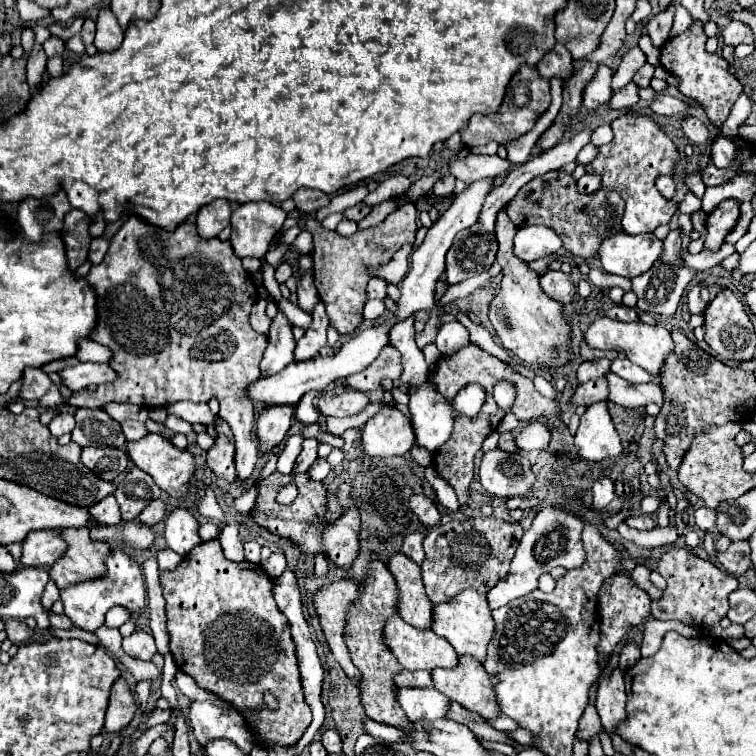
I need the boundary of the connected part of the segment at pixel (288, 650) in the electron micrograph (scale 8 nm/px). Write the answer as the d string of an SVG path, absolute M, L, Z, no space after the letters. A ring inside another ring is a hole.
M208 540L196 546L180 566L168 574L160 574L160 584L166 598L170 652L176 666L190 674L200 688L208 688L222 694L224 700L232 702L236 708L260 706L260 716L256 722L256 744L276 742L280 746L296 744L304 730L312 722L310 706L304 700L302 678L296 660L296 644L290 634L290 624L284 612L274 600L274 580L262 570L262 566L252 562L230 562L224 558L220 542ZM264 692L270 692L278 700L278 708L270 710L264 706Z

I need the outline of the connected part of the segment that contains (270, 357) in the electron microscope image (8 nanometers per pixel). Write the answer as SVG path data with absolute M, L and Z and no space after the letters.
M278 312L278 316L272 320L268 348L260 362L260 370L264 370L264 376L272 376L284 370L294 360L294 344L296 342L292 336L292 324L282 312Z

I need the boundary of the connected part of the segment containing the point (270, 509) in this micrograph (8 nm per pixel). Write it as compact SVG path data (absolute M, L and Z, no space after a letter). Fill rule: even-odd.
M274 472L268 478L258 482L256 504L248 516L256 526L266 528L274 536L280 536L280 538L286 538L286 540L298 544L300 552L306 558L314 560L318 554L324 554L326 560L332 562L334 566L338 566L342 570L350 568L360 552L360 548L358 548L360 546L360 508L352 506L340 518L336 518L332 522L326 520L326 512L328 512L328 490L322 482L312 480L308 472L296 472L296 474ZM290 482L296 484L298 498L292 504L278 504L276 502L278 492L284 486L288 486Z

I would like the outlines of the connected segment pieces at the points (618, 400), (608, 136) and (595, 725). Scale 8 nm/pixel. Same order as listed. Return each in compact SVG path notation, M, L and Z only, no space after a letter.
M614 372L606 374L608 388L610 388L610 402L626 406L626 408L638 408L646 406L648 402L656 402L658 406L664 404L664 392L656 380L648 384L630 384L628 380L620 378Z
M602 124L602 126L598 126L598 128L592 132L590 144L602 146L602 144L608 144L610 140L612 140L612 128L610 128L610 124Z
M594 684L592 690L590 690L588 708L586 708L584 714L582 714L580 726L578 726L578 732L576 732L576 736L584 738L584 740L590 740L592 736L596 736L596 734L602 730L602 726L600 726L600 716L598 716L598 712L596 712L594 702L596 702L596 684Z

